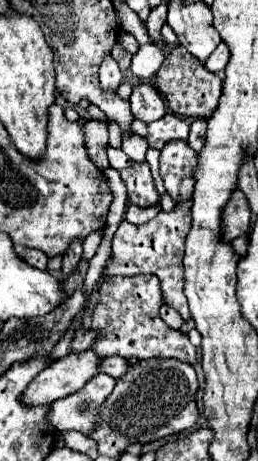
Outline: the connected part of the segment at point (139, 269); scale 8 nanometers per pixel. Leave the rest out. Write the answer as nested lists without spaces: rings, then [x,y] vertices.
[[[191,201],[179,203],[175,211],[165,213],[161,211],[155,219],[143,223],[143,225],[133,225],[129,221],[123,221],[119,229],[115,231],[113,237],[113,251],[111,259],[107,261],[107,267],[103,269],[105,277],[113,275],[139,275],[139,273],[153,273],[161,279],[161,289],[163,289],[163,299],[167,305],[179,311],[179,315],[187,321],[189,315],[189,306],[184,287],[184,267],[183,257],[185,252],[185,237],[191,227]]]

